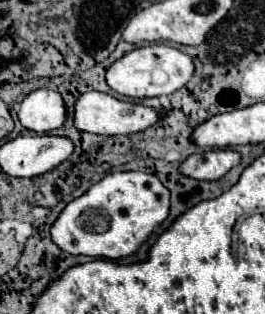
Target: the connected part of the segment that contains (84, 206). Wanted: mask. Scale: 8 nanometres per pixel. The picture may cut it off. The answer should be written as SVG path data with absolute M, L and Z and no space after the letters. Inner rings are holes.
M146 172L108 174L86 194L72 200L54 222L52 240L68 254L120 260L138 252L170 214L170 190Z

